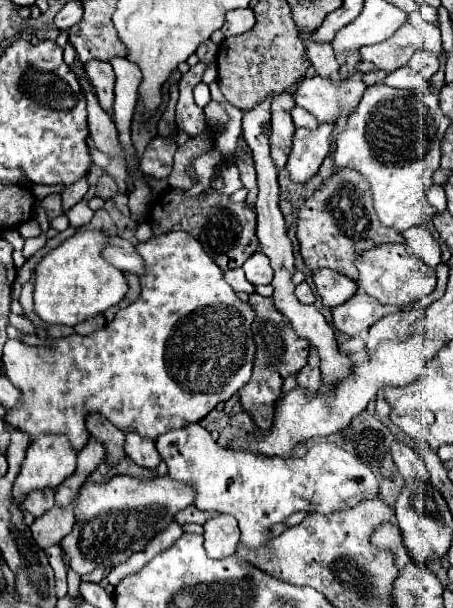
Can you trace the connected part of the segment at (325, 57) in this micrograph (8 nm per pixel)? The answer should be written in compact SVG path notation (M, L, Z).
M305 33L303 35L303 41L305 41L305 47L307 47L307 55L309 55L309 61L311 65L317 69L317 75L321 77L329 77L333 73L339 71L339 61L331 49L331 45L323 45L323 43L315 43L311 41L311 33Z

